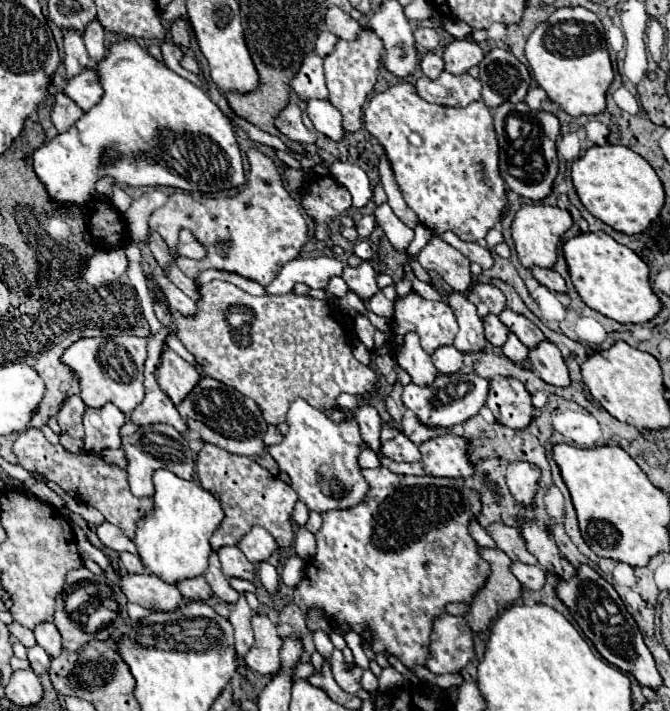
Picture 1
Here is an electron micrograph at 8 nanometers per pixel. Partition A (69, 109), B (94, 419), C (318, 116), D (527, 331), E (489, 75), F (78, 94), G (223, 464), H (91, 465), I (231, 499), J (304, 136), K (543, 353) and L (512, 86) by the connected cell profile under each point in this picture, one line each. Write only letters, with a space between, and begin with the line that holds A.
A
B
C
D
E L
F
G I
H
J
K

